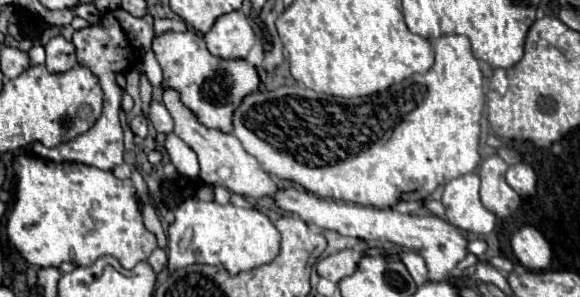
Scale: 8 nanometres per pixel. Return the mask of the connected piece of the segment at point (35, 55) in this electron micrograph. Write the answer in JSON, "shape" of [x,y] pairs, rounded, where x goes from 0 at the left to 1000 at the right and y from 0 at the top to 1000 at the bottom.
{"shape":[[[60,152],[47,172],[47,192],[50,192],[50,212],[53,219],[74,219],[78,212],[78,165],[72,152]]]}

